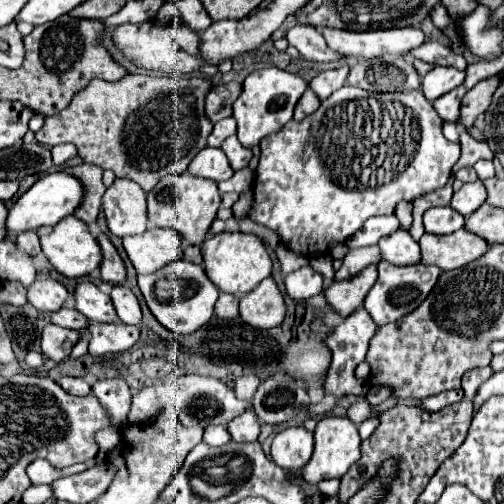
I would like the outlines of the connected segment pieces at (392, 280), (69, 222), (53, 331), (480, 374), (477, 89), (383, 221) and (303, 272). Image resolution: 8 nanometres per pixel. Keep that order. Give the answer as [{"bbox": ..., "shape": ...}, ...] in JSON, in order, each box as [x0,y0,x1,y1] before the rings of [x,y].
[{"bbox":[364,260,440,326],"shape":[[[380,260],[378,262],[378,280],[372,286],[372,290],[368,292],[368,296],[364,300],[364,308],[368,310],[368,314],[372,316],[372,320],[378,326],[396,322],[398,318],[402,318],[404,314],[410,314],[414,308],[418,308],[424,302],[424,298],[434,288],[438,276],[440,276],[440,268],[436,268],[436,266],[424,266],[424,264],[394,266],[386,260]]]},{"bbox":[36,216,102,278],"shape":[[[68,216],[64,220],[60,220],[56,226],[42,226],[36,230],[40,244],[42,244],[42,252],[48,256],[50,264],[64,274],[66,278],[82,278],[88,276],[94,268],[100,266],[102,260],[102,252],[100,246],[96,242],[96,238],[88,232],[88,226],[84,222],[80,222],[74,216]]]},{"bbox":[42,324,78,362],"shape":[[[48,324],[42,332],[42,354],[54,362],[62,362],[64,358],[70,356],[74,344],[78,342],[78,332],[76,330],[64,330],[62,326]]]},{"bbox":[462,366,494,398],"shape":[[[486,366],[486,368],[476,368],[476,370],[472,370],[472,372],[466,372],[466,374],[462,376],[462,390],[464,390],[466,398],[474,398],[478,386],[480,386],[482,382],[486,382],[492,374],[494,374],[494,372],[492,372],[490,366]]]},{"bbox":[460,76,500,128],"shape":[[[490,76],[466,92],[466,96],[462,98],[462,106],[460,106],[460,124],[464,128],[472,128],[476,120],[480,118],[480,114],[486,112],[486,108],[490,106],[490,98],[494,90],[498,88],[498,84],[500,84],[498,76]]]},{"bbox":[346,216,400,248],"shape":[[[374,216],[374,218],[368,218],[364,222],[364,226],[346,242],[350,248],[362,248],[362,246],[372,246],[372,244],[378,244],[378,240],[382,236],[388,236],[392,232],[396,232],[400,226],[398,226],[398,220],[396,216]]]},{"bbox":[286,266,324,300],"shape":[[[304,266],[292,274],[286,276],[286,294],[294,300],[308,300],[324,290],[324,280],[322,276],[312,270],[310,266]]]}]

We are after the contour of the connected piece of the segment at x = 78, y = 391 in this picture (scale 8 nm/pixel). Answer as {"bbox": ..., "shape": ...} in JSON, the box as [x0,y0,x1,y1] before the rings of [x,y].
{"bbox":[60,376,90,396],"shape":[[[64,376],[64,378],[60,380],[60,386],[62,386],[68,394],[74,394],[74,396],[86,396],[86,394],[90,394],[90,384],[88,384],[84,378]]]}

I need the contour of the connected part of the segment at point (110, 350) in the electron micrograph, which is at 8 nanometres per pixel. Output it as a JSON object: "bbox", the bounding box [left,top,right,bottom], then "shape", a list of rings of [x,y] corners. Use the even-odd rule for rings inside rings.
{"bbox":[90,324,140,356],"shape":[[[90,324],[90,354],[104,356],[132,348],[140,338],[138,326],[128,324]]]}

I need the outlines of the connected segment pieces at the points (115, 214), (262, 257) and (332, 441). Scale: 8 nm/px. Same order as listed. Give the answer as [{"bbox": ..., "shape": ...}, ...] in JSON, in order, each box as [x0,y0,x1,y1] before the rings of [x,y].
[{"bbox":[102,180,148,236],"shape":[[[114,180],[102,198],[102,208],[114,236],[142,234],[148,228],[146,192],[132,180]]]},{"bbox":[200,230,272,296],"shape":[[[224,230],[220,234],[206,238],[204,244],[200,246],[200,250],[202,250],[202,258],[204,258],[204,272],[208,272],[208,278],[212,280],[212,284],[216,284],[216,288],[220,288],[222,292],[228,292],[234,296],[248,294],[272,272],[272,260],[266,252],[266,246],[254,234]]]},{"bbox":[302,416,360,484],"shape":[[[326,416],[318,422],[314,430],[314,454],[310,462],[304,466],[302,476],[310,484],[318,484],[320,480],[326,478],[342,478],[358,458],[360,458],[360,436],[356,424],[348,418]]]}]

